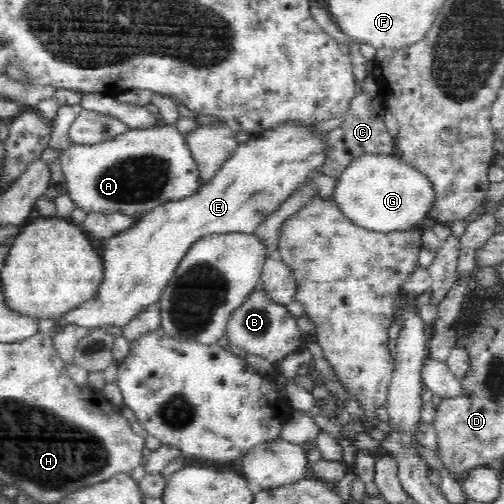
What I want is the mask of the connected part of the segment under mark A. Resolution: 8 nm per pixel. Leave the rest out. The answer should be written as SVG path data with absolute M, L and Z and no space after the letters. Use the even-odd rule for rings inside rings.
M159 117L158 119L160 119L160 122L154 123L152 126L137 129L126 129L124 132L113 136L111 139L103 140L98 144L71 144L68 147L68 150L62 151L59 161L65 177L67 194L74 202L74 205L78 206L78 208L82 209L86 213L106 212L107 214L112 214L112 212L120 212L128 216L132 216L132 214L145 215L146 213L150 212L150 210L154 210L156 206L162 205L164 202L178 200L184 198L185 196L191 195L192 193L195 193L202 185L204 185L199 182L197 172L195 171L195 164L193 163L188 147L185 146L183 134L175 127L175 125L166 124L166 122L161 119L161 117Z

